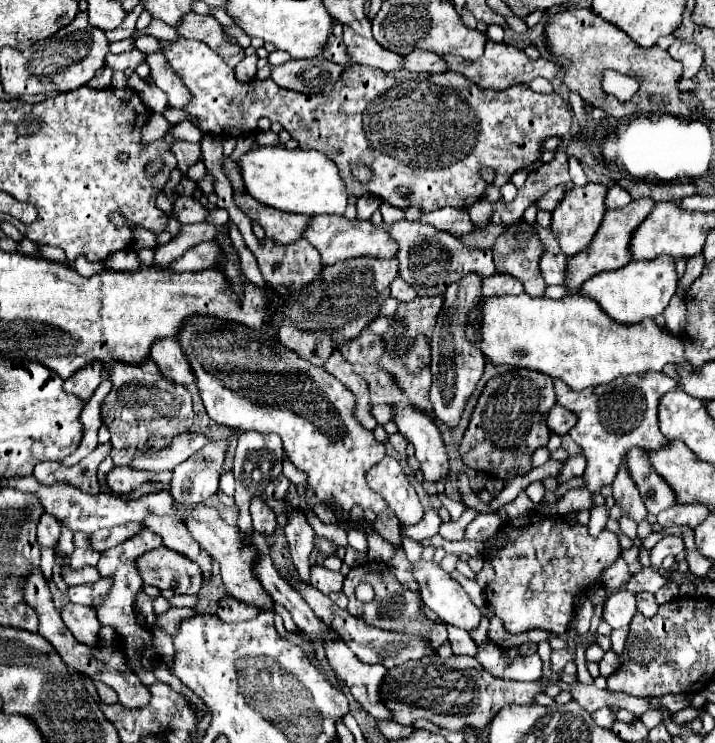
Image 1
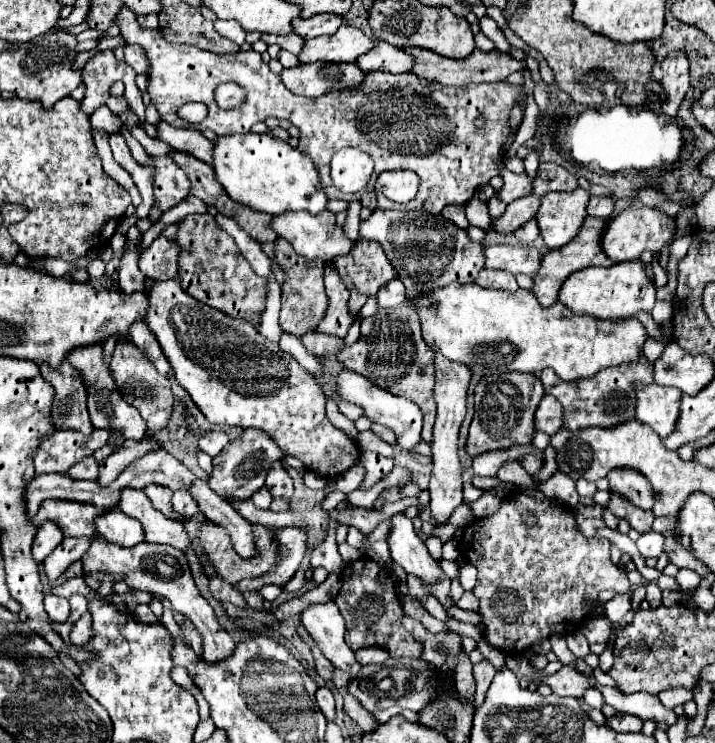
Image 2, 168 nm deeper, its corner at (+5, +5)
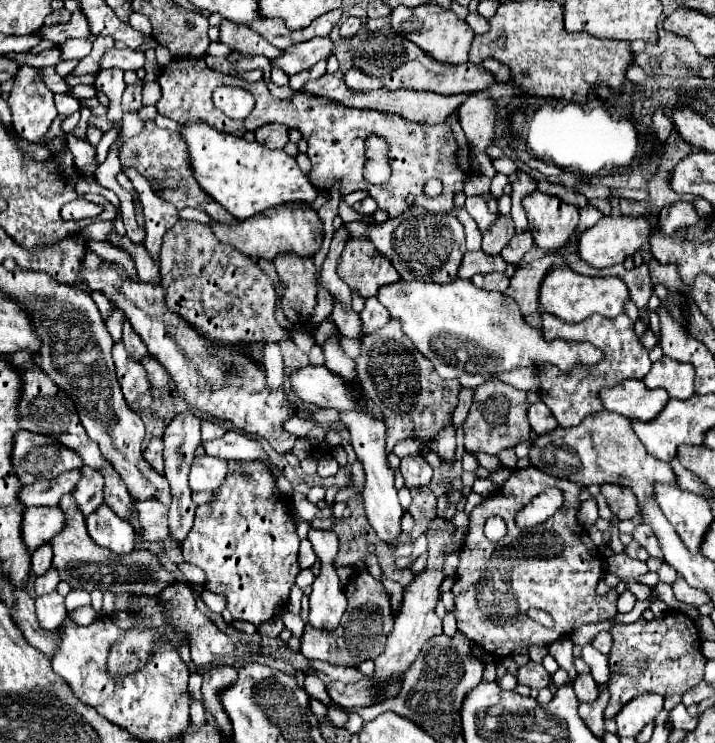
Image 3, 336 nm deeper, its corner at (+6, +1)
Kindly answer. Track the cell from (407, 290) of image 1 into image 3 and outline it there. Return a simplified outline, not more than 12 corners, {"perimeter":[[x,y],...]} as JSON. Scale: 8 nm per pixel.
{"perimeter":[[377,297],[365,301],[363,335],[381,329],[389,311]]}

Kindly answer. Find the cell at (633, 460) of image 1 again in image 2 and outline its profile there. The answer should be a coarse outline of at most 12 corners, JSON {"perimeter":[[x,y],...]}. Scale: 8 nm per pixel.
{"perimeter":[[614,469],[610,493],[626,497],[640,509],[652,509],[654,491],[638,471]]}

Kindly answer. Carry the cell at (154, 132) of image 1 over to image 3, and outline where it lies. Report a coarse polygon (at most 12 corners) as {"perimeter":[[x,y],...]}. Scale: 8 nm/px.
{"perimeter":[[117,231],[109,237],[133,257],[139,279],[161,283],[159,261],[143,245],[131,243]]}

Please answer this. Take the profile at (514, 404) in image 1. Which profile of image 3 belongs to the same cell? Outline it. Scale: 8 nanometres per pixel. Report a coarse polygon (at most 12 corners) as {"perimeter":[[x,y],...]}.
{"perimeter":[[499,379],[475,389],[469,453],[497,455],[531,437],[527,393]]}

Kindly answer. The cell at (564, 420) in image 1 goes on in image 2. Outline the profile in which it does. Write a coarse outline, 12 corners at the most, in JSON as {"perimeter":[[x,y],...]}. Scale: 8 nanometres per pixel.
{"perimeter":[[542,397],[534,425],[546,435],[562,427],[562,405]]}

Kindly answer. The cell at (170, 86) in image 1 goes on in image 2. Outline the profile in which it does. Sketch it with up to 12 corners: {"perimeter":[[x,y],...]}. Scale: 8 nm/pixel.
{"perimeter":[[138,45],[124,47],[124,61],[136,71],[148,71],[148,59]]}

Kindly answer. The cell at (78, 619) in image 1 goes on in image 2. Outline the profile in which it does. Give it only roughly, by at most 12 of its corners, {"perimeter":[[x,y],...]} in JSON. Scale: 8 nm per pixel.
{"perimeter":[[44,597],[44,609],[54,623],[64,623],[70,615],[68,599]]}

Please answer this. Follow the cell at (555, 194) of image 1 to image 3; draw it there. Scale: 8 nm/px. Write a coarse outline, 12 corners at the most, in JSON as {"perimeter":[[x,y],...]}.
{"perimeter":[[511,215],[497,221],[483,235],[483,249],[489,255],[501,249],[515,235]]}

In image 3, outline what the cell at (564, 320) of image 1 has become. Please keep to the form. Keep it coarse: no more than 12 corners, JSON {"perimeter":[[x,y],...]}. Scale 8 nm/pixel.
{"perimeter":[[467,279],[397,281],[377,299],[443,379],[597,365],[547,341],[511,297]]}

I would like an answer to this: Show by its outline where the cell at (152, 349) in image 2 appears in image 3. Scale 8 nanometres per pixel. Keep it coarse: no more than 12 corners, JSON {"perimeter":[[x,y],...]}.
{"perimeter":[[129,321],[123,323],[123,343],[137,361],[151,357]]}

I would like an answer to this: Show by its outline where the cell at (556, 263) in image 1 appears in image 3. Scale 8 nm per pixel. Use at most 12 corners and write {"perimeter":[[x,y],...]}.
{"perimeter":[[485,251],[465,253],[461,279],[505,273],[507,261]]}

